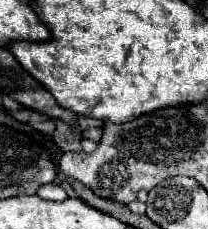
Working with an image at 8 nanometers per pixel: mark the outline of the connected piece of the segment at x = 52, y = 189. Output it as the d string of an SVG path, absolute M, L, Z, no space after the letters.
M48 183L48 185L40 185L38 195L50 201L64 201L68 197L68 193L58 185L58 183Z

